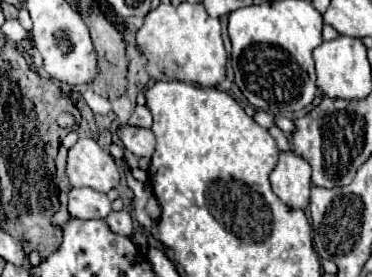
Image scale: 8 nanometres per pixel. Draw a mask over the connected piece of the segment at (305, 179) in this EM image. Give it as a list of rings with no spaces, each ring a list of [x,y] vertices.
[[[279,152],[277,166],[271,172],[273,192],[293,208],[305,208],[309,204],[309,188],[311,188],[311,166],[309,162],[289,152]]]

